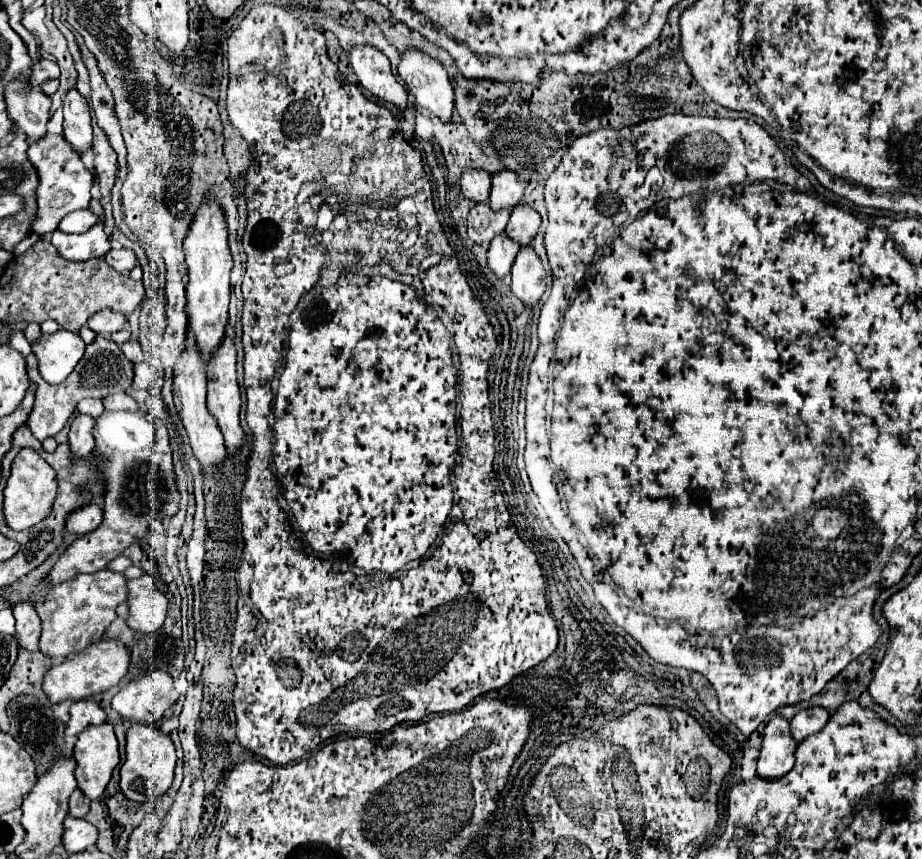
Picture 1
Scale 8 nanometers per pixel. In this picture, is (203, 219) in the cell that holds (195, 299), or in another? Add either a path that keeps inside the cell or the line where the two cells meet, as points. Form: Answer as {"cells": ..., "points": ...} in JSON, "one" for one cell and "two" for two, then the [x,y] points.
{"cells":"one","points":[[198,259]]}

